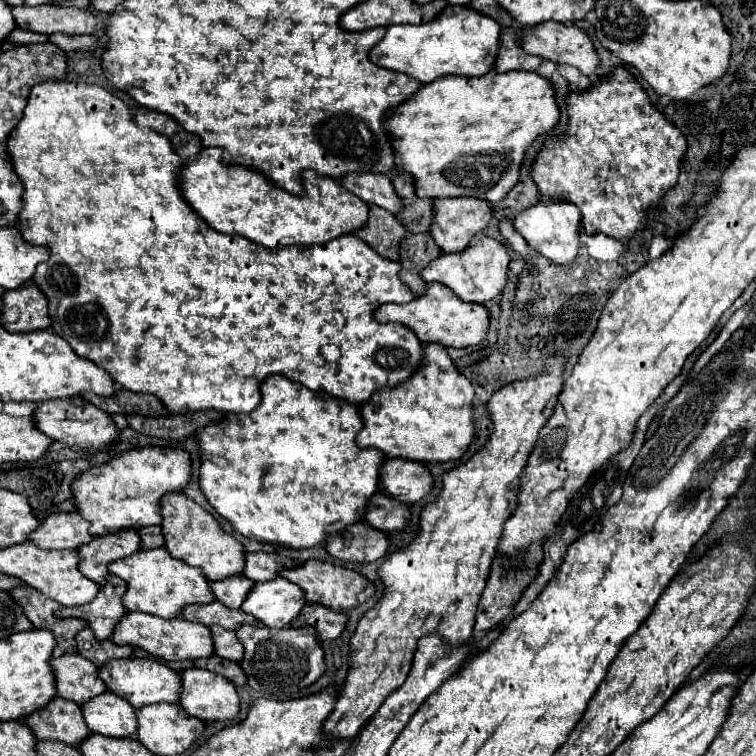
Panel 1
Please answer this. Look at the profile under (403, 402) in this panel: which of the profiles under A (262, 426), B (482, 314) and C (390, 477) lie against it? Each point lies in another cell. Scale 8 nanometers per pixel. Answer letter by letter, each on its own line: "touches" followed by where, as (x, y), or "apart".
A: touches (361, 431)
B: touches (437, 343)
C: touches (409, 459)

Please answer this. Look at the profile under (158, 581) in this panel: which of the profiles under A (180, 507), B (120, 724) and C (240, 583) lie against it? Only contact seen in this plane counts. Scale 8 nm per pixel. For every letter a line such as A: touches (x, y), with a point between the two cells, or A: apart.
A: touches (187, 563)
B: apart
C: touches (212, 591)

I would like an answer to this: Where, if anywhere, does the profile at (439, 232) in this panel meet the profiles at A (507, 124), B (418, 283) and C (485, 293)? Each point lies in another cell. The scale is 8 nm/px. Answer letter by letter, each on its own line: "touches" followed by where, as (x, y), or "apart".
A: touches (467, 196)
B: touches (435, 242)
C: touches (467, 245)

